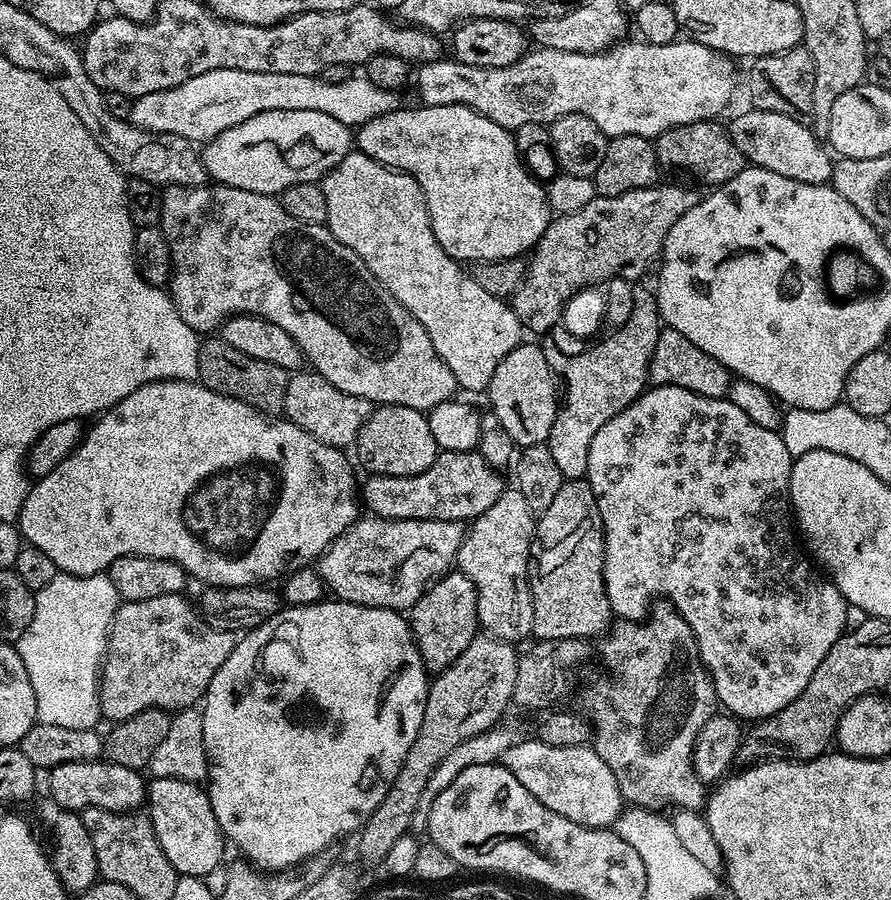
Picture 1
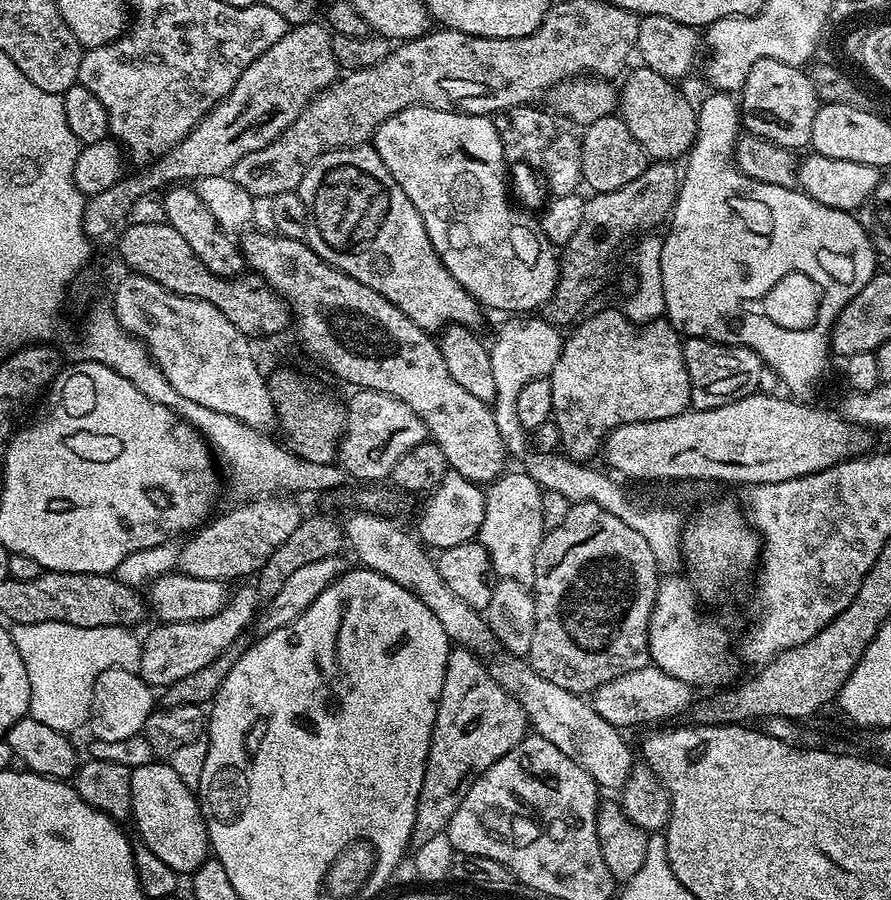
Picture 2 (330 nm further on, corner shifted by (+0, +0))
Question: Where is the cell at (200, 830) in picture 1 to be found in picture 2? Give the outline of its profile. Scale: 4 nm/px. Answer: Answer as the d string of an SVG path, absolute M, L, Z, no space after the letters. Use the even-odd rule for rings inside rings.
M153 762L132 769L132 815L140 831L143 847L154 850L170 870L178 874L191 874L209 859L210 845L204 815L200 813L197 793L188 788L172 769L171 763Z

